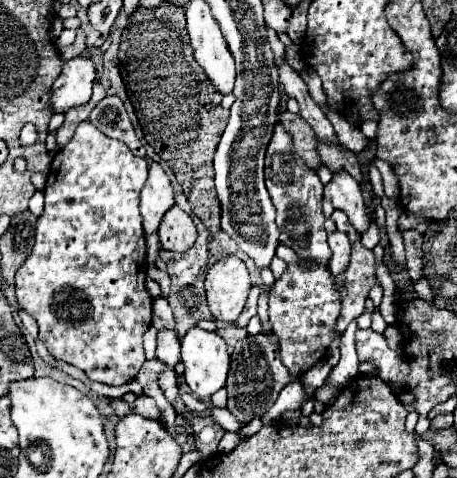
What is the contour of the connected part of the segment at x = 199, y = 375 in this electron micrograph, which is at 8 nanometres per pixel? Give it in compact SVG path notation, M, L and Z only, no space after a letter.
M199 326L189 328L189 332L181 338L181 362L185 366L185 382L197 396L211 398L213 392L225 386L229 372L229 352L225 340L217 332L207 332Z

